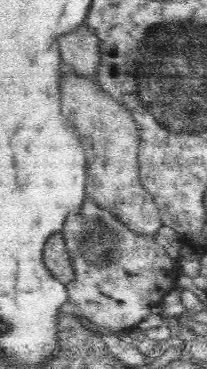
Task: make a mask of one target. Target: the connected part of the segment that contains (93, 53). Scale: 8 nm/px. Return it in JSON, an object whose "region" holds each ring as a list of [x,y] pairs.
{"region":[[[84,23],[66,35],[58,37],[62,64],[71,67],[80,77],[96,78],[100,58],[100,42],[92,28]]]}

